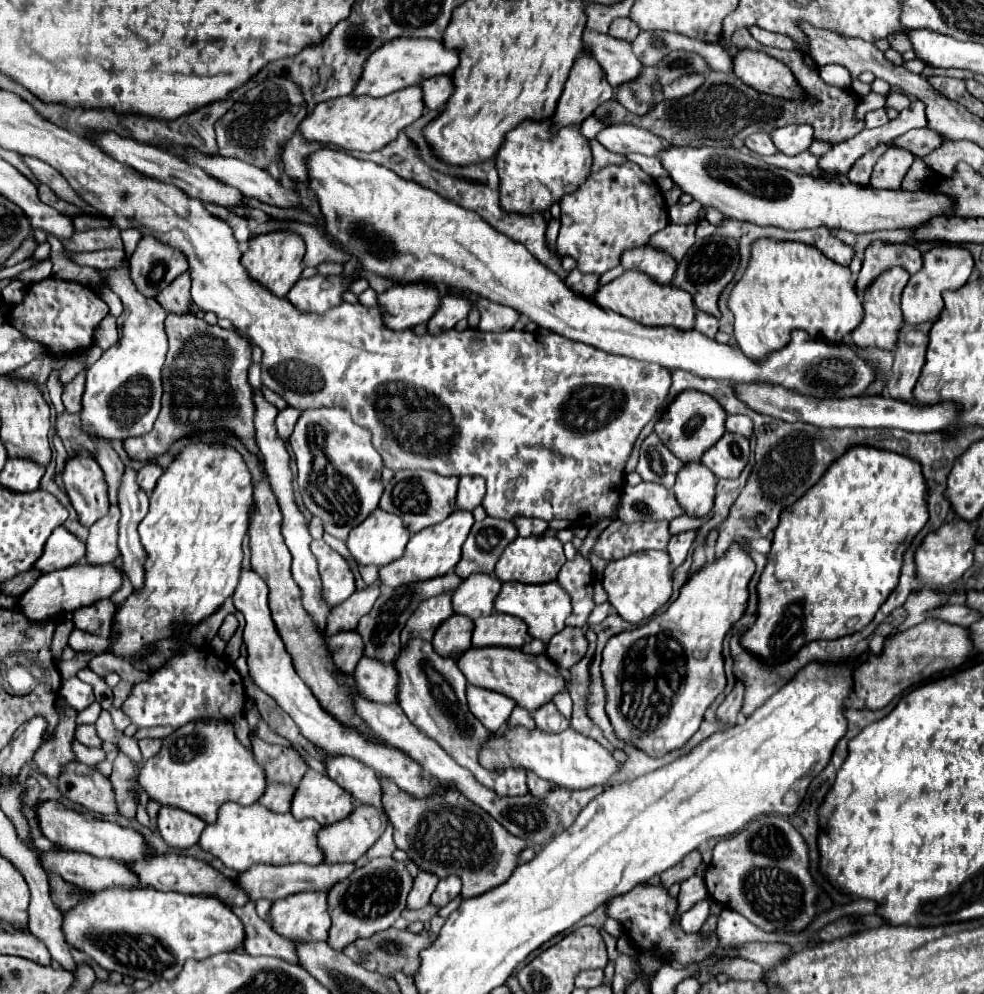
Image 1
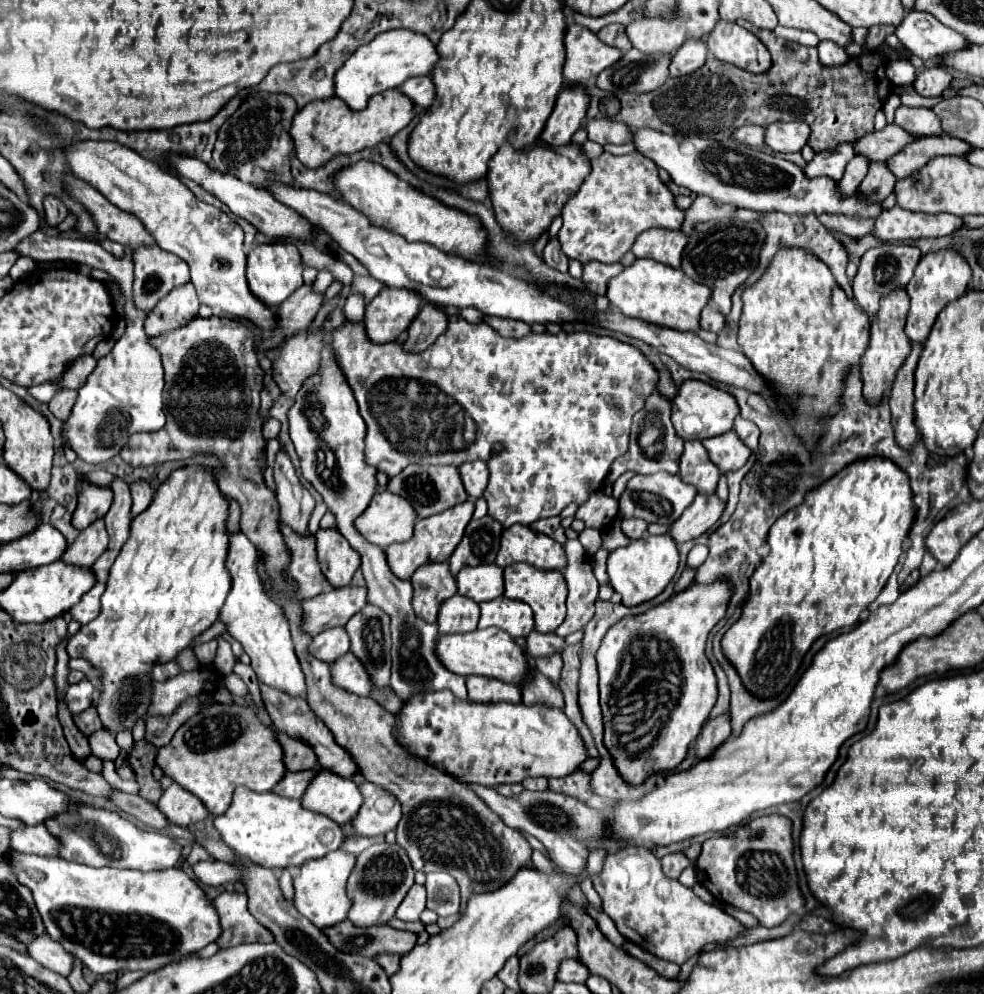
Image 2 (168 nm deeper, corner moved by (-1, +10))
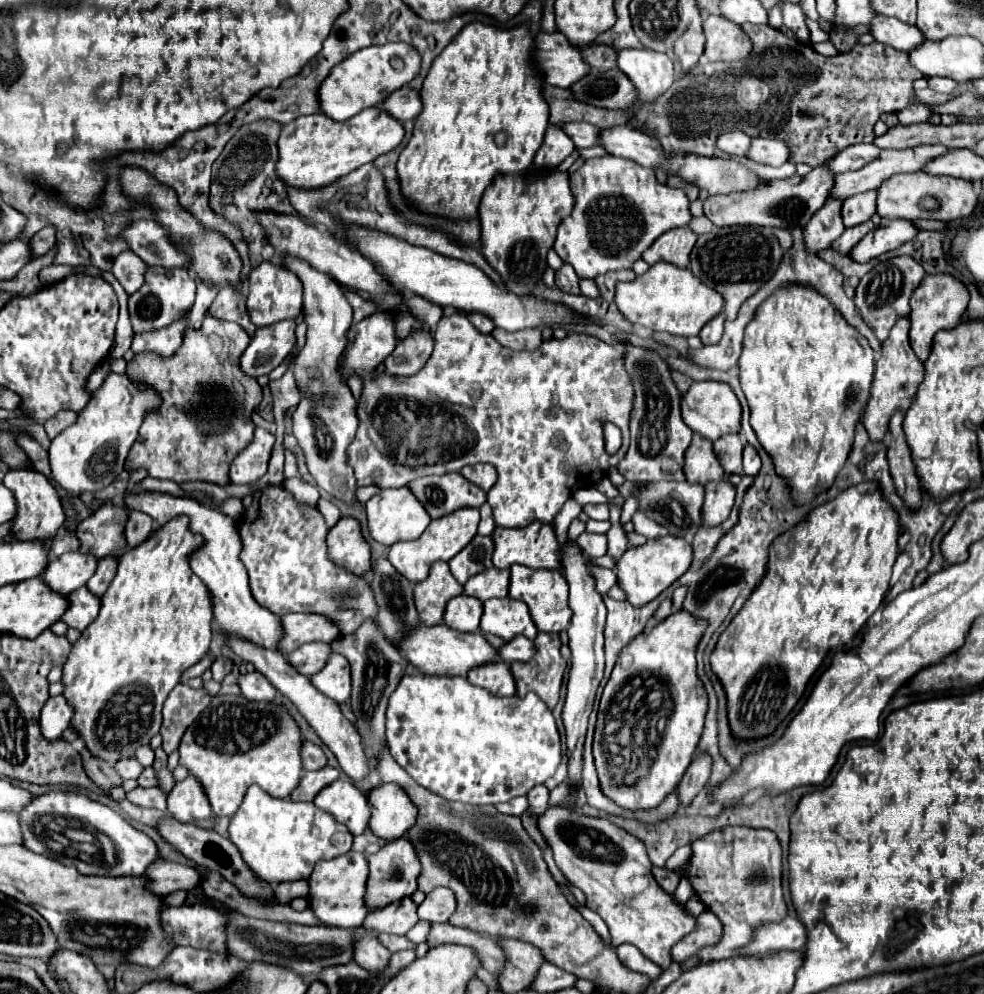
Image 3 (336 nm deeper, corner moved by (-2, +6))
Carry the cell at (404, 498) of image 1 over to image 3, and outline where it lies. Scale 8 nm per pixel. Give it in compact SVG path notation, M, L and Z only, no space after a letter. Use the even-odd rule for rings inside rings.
M459 473L419 477L409 489L425 505L431 519L439 519L461 507L481 507L487 501L487 493L471 481L465 481Z

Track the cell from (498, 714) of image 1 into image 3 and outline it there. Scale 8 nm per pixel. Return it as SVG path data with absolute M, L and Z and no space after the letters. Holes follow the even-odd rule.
M501 659L489 661L489 665L479 665L477 669L471 669L467 673L467 679L471 685L483 687L493 695L501 695L501 697L515 695L515 681L511 675L511 667Z

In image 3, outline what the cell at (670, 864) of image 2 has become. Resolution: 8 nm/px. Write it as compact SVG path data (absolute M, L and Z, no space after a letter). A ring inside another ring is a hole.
M651 867L651 875L655 877L657 885L665 891L665 893L673 893L679 885L679 875L675 871L669 871L665 867Z

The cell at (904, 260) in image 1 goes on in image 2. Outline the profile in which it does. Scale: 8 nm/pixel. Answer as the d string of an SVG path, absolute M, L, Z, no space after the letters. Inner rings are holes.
M882 243L878 247L868 249L862 255L862 261L858 265L858 273L852 281L854 289L854 301L862 305L862 309L870 315L876 313L878 301L884 293L890 293L896 287L906 287L908 281L914 275L914 269L920 261L920 249L914 245L904 245L904 243Z

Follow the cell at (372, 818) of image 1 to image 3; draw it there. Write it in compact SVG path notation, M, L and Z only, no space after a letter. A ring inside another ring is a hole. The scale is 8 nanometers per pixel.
M383 783L381 787L375 787L367 799L371 805L369 829L377 837L393 841L405 835L411 825L415 825L417 807L413 807L411 799L399 785Z

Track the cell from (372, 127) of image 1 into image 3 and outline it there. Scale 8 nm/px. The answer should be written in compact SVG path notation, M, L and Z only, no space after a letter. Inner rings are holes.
M377 107L363 109L343 123L331 121L323 113L305 115L281 129L281 137L277 141L279 161L275 173L287 187L329 187L357 167L375 161L383 153L393 151L403 141L403 135L403 125L399 121L393 121L391 117L385 117L385 113L381 113L381 109Z

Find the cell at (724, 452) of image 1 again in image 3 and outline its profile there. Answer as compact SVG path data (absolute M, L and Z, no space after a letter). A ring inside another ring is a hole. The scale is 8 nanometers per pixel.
M725 435L719 437L715 443L715 455L725 469L725 473L743 473L741 457L743 457L743 441L739 435Z

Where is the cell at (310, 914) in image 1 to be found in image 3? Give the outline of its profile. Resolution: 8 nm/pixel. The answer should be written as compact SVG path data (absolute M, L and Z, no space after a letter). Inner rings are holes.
M349 851L333 861L317 861L309 877L309 889L311 889L309 905L313 913L329 927L359 927L369 913L365 905L367 877L369 877L367 857L357 851Z

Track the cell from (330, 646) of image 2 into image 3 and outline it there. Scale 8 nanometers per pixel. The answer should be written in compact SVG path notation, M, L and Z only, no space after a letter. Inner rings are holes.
M305 643L297 647L293 653L285 655L285 659L299 673L311 677L313 673L317 673L317 669L321 669L321 665L325 665L329 655L331 655L331 647L327 643Z

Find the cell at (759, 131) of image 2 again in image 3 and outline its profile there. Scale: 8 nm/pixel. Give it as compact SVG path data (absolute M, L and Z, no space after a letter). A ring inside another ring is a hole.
M725 131L721 133L721 137L717 137L717 149L721 149L727 155L741 157L749 151L749 145L751 139L741 131Z

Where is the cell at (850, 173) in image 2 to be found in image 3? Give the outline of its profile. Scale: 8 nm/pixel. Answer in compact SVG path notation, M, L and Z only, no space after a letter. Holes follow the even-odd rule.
M827 201L803 229L805 251L819 255L821 251L829 249L843 231L845 227L841 225L841 205L837 205L837 201Z

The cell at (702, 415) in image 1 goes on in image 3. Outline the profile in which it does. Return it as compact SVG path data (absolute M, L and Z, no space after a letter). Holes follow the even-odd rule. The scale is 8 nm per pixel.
M701 381L693 383L681 399L683 421L699 435L715 441L717 437L741 431L741 405L733 389L723 381Z

